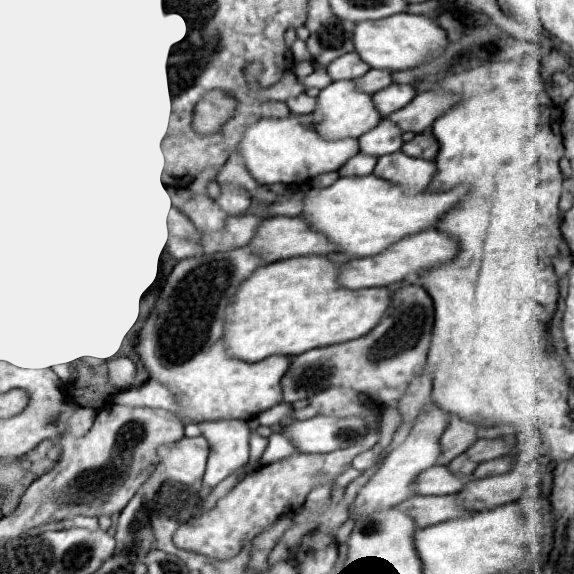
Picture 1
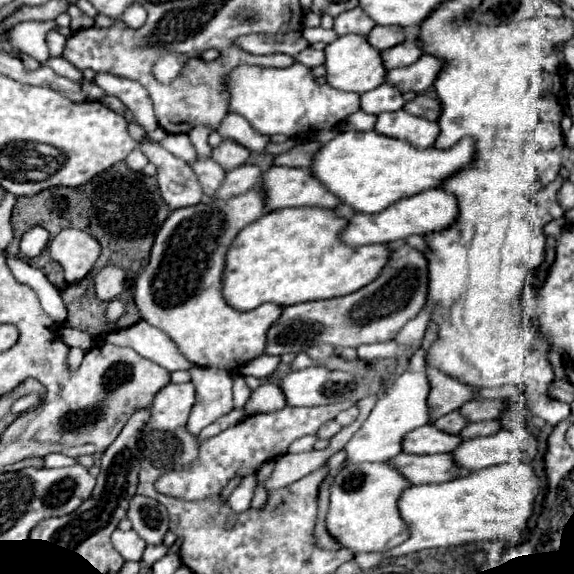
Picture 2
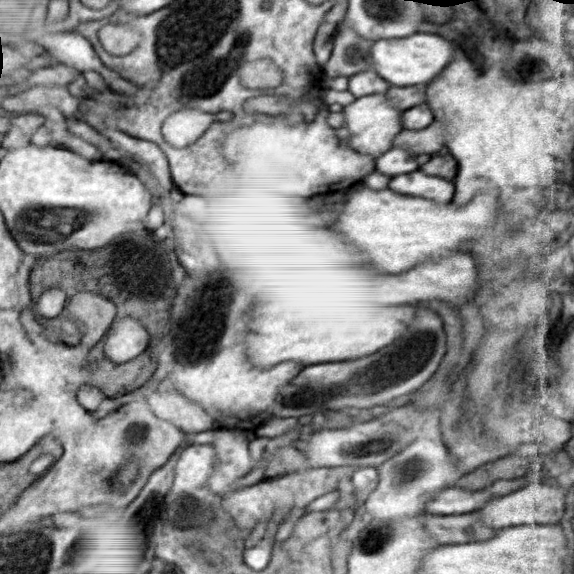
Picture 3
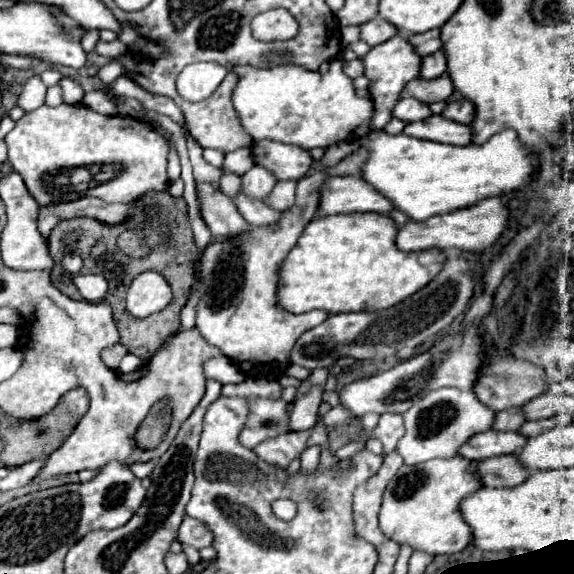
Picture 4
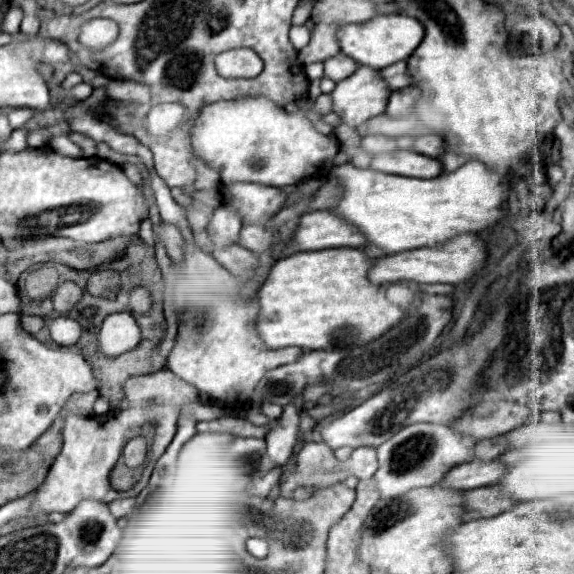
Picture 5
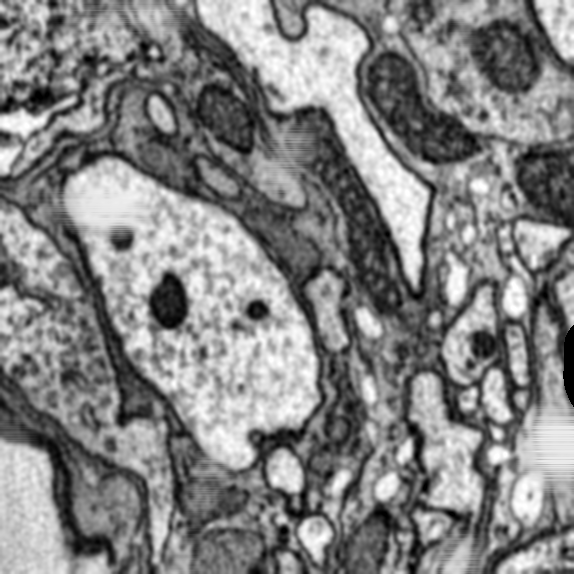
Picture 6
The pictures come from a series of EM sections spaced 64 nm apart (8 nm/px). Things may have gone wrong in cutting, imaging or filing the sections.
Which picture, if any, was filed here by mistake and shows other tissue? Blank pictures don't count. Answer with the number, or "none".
6

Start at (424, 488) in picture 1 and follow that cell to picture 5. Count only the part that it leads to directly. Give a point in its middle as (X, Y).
(478, 474)

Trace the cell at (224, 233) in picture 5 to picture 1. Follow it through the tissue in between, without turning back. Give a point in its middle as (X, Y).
(233, 199)

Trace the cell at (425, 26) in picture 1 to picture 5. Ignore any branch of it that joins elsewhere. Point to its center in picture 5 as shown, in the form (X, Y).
(383, 40)

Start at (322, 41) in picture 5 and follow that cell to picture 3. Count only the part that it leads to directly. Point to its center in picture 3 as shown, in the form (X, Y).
(351, 54)

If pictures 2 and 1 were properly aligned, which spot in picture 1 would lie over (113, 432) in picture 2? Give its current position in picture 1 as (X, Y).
(130, 490)

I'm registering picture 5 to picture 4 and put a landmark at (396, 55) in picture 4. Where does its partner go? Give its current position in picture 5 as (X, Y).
(361, 90)

